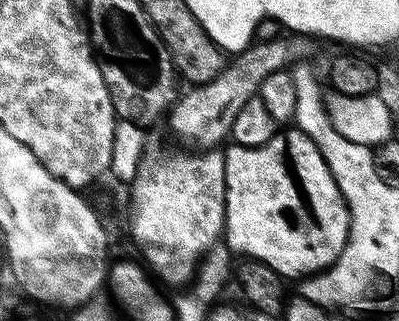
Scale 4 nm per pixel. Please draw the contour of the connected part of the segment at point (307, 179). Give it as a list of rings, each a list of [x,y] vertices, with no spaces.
[[[288,126],[277,131],[262,146],[247,148],[232,142],[224,150],[222,236],[228,239],[227,247],[233,253],[241,252],[241,257],[256,260],[259,265],[271,269],[277,277],[307,278],[330,268],[348,241],[348,207],[334,182],[334,174],[330,174],[330,166],[326,166],[326,158],[322,158],[311,138],[299,128]]]

